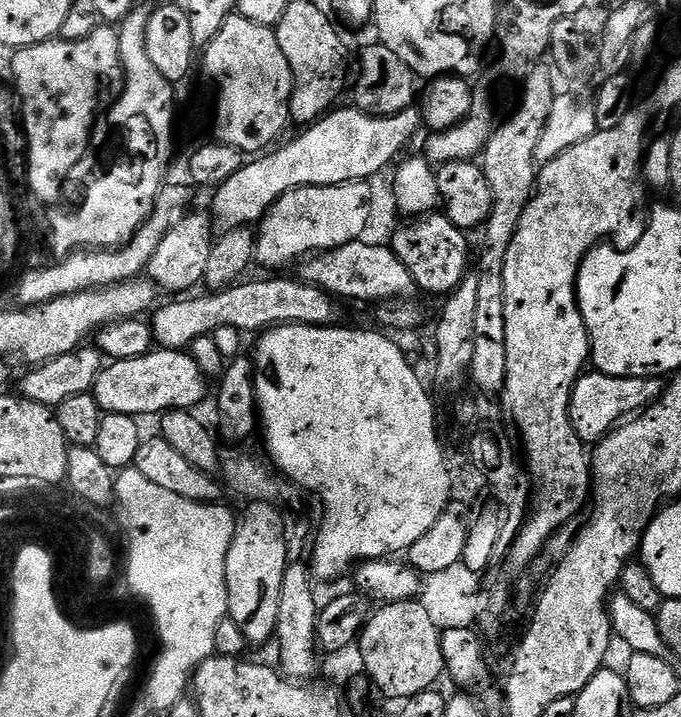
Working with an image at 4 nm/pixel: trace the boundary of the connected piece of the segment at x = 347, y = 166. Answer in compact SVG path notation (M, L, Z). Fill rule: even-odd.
M416 106L406 108L393 116L381 116L368 110L359 112L356 108L339 108L321 116L315 124L305 127L301 136L296 136L293 140L285 139L279 146L265 151L259 158L249 159L240 167L238 174L234 174L234 178L226 178L226 182L215 189L213 195L216 197L212 200L211 215L215 223L225 224L223 227L228 230L252 226L263 220L278 198L296 188L321 188L367 181L367 176L376 176L388 163L391 165L401 155L399 152L411 142L412 135L422 128L422 112Z

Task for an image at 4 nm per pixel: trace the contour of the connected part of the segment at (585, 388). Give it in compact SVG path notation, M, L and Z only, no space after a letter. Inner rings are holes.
M595 370L585 371L572 387L568 403L570 422L585 445L595 445L597 440L602 439L625 418L647 408L661 391L661 381L656 378L643 380L633 376L607 376Z

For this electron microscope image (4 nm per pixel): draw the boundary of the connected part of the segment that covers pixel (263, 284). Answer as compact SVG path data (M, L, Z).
M272 274L269 280L245 279L225 288L223 292L209 291L208 296L196 296L193 300L172 298L169 304L161 303L150 316L155 343L160 348L184 350L199 336L212 335L218 326L234 326L242 334L260 334L278 324L332 326L339 321L336 320L340 316L337 297L325 288L308 284L299 278L291 280L284 275L288 274Z

